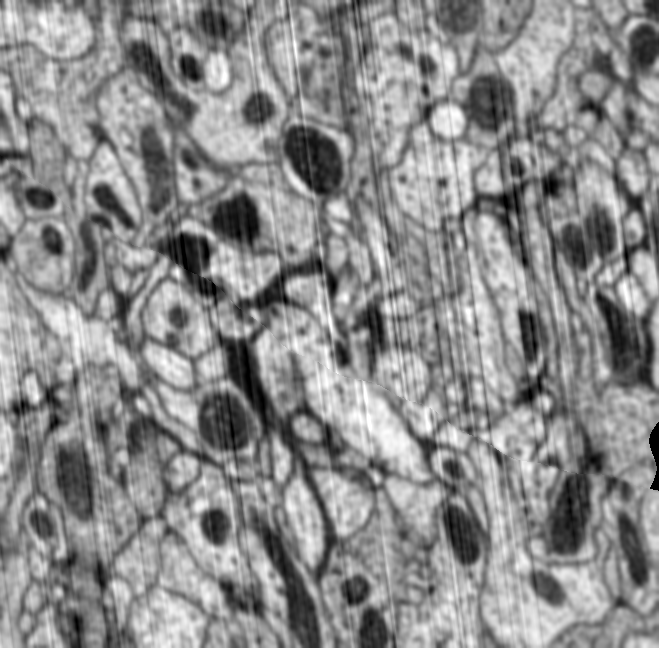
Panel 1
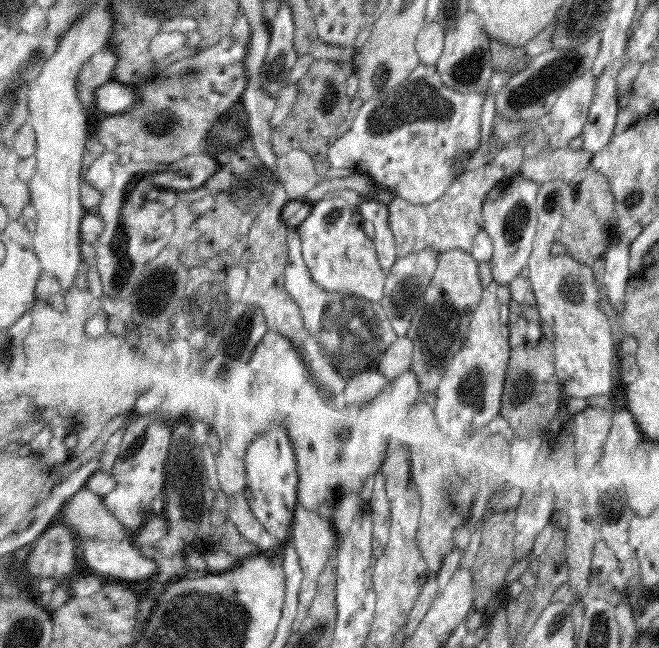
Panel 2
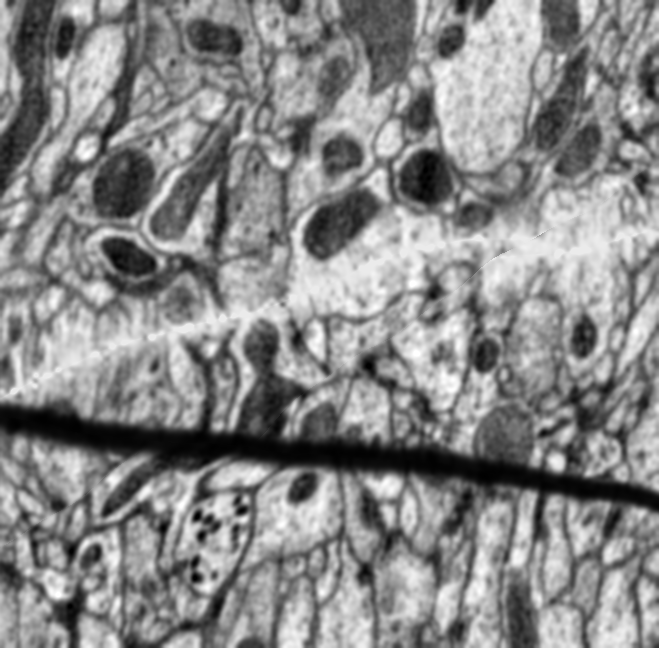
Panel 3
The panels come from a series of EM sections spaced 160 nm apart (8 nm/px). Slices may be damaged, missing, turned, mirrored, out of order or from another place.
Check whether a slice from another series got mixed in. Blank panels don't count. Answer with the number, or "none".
none

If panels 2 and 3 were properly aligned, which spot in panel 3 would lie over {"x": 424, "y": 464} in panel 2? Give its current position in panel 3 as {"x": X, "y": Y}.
{"x": 373, "y": 547}

